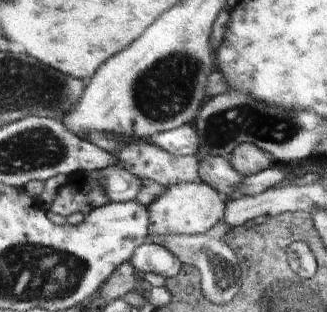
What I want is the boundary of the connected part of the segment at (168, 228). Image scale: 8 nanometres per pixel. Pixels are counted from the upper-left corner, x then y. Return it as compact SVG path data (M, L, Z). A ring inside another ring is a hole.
M182 182L167 187L147 205L150 234L204 234L223 219L227 201L204 182Z

